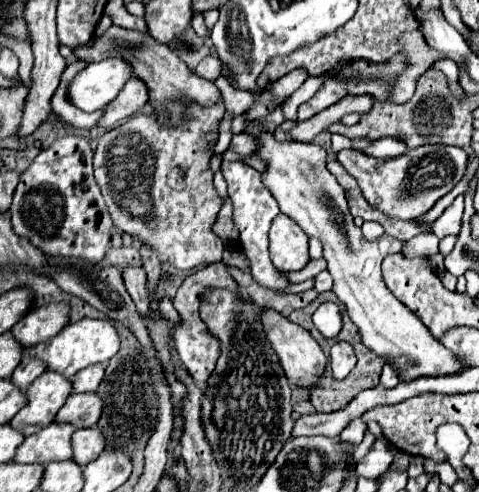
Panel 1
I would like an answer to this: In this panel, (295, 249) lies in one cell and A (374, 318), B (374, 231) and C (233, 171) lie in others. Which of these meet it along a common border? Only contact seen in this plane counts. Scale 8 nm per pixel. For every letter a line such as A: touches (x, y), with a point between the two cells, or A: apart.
A: touches (296, 223)
B: apart
C: touches (268, 247)

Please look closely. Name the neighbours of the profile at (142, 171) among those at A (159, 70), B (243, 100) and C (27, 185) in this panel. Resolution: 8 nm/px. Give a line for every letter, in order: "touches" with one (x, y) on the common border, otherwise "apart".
A: touches (184, 109)
B: touches (224, 110)
C: touches (100, 189)

